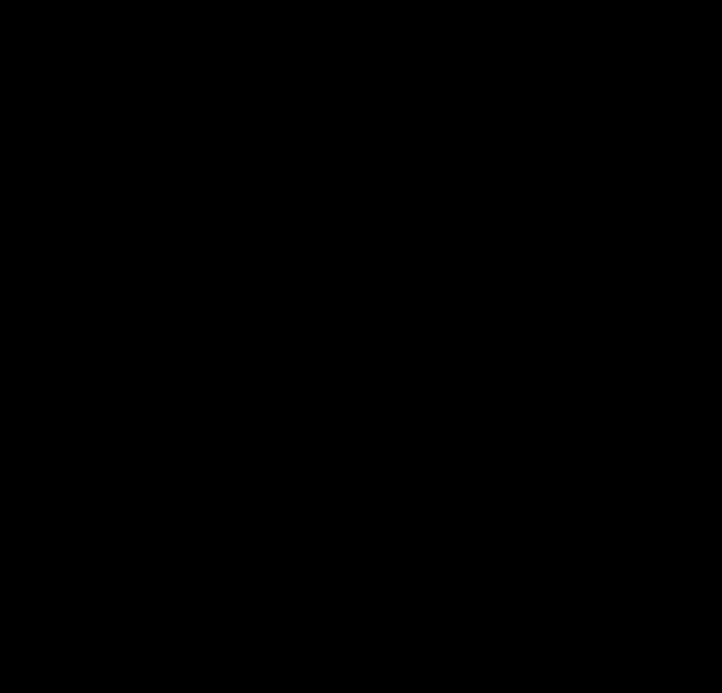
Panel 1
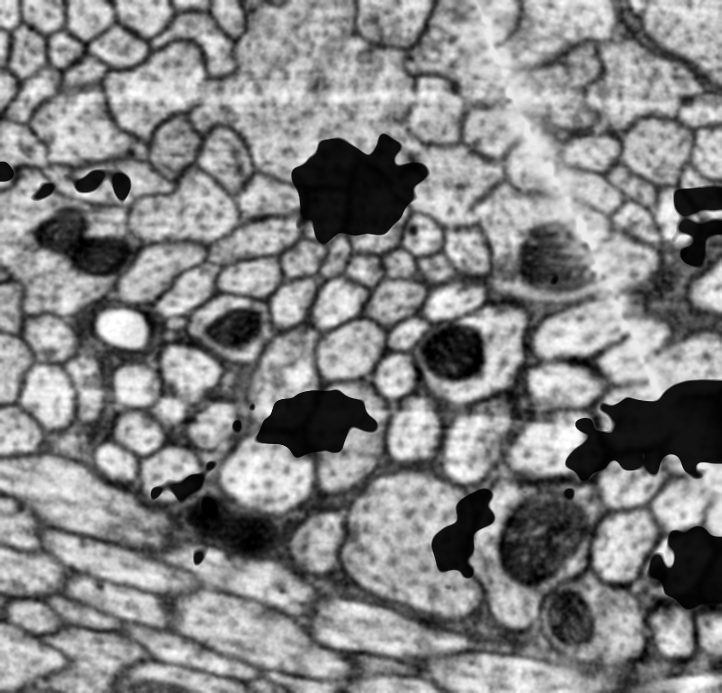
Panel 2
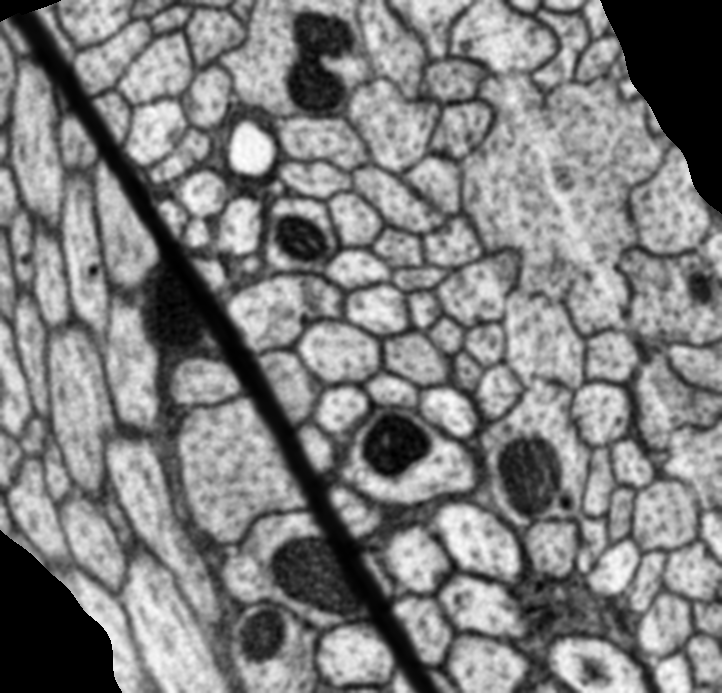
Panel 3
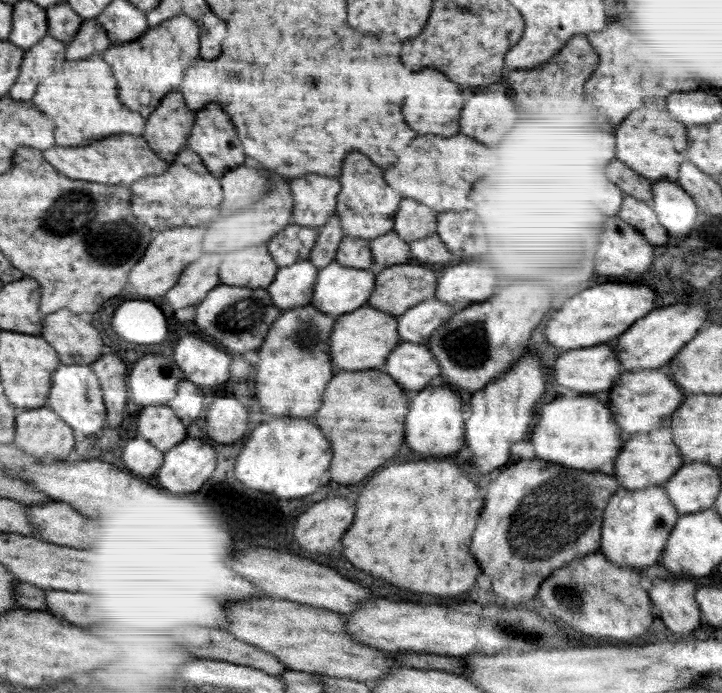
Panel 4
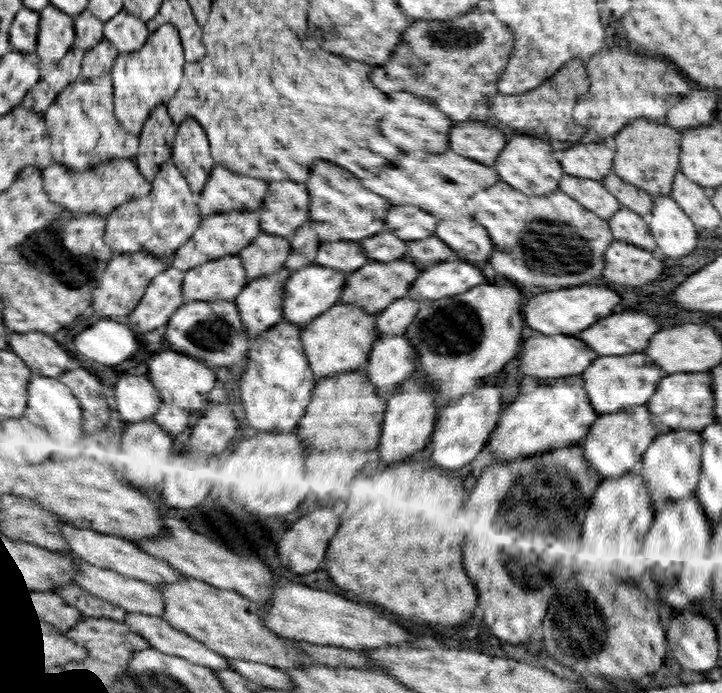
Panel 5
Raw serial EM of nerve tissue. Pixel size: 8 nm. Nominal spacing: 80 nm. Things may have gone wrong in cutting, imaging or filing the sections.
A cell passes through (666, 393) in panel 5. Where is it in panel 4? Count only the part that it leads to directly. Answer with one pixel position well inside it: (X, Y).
(706, 429)

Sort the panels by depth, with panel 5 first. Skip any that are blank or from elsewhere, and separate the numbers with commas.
5, 2, 3, 4

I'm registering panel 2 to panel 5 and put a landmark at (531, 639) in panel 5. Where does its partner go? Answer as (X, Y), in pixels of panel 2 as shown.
(529, 634)

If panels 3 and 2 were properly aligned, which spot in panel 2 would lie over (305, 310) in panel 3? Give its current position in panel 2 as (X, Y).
(305, 352)

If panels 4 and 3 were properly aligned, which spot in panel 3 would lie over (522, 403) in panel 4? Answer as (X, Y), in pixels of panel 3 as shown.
(361, 531)

